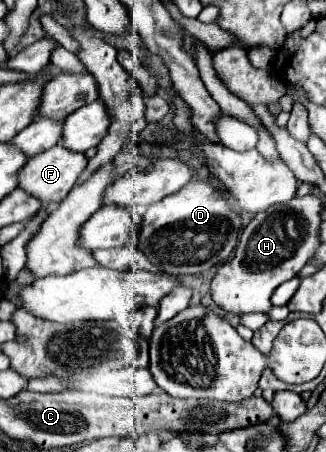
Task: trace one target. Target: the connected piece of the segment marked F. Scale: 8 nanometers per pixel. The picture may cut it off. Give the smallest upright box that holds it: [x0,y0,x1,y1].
[18,145,88,203]

